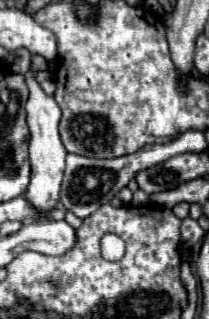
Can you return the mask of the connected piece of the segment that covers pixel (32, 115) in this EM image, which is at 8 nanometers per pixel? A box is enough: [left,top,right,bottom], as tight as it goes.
[25,71,67,215]

